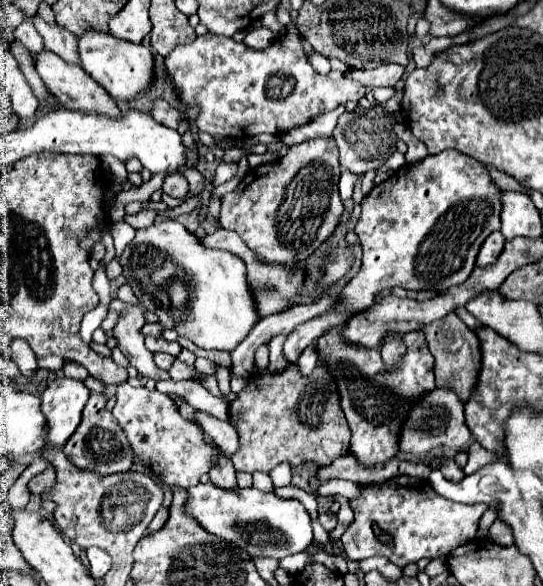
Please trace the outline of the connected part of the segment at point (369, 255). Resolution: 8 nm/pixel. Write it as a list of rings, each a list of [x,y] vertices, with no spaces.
[[[441,151],[439,155],[429,155],[429,157],[425,157],[423,161],[415,163],[415,165],[405,165],[405,167],[401,167],[401,169],[395,171],[387,181],[383,181],[381,185],[373,187],[371,193],[369,193],[369,195],[363,199],[363,203],[361,203],[361,219],[359,219],[359,223],[357,223],[357,227],[355,227],[355,233],[359,235],[359,241],[361,241],[361,247],[363,247],[363,265],[361,265],[361,271],[357,273],[357,277],[353,277],[353,279],[345,285],[345,289],[341,291],[341,301],[339,301],[339,305],[337,305],[331,313],[325,313],[323,317],[317,317],[317,319],[313,319],[313,321],[301,323],[301,325],[287,337],[287,341],[285,341],[285,345],[283,345],[285,359],[287,359],[289,363],[295,363],[295,361],[299,359],[299,355],[303,353],[303,349],[309,347],[313,341],[317,341],[317,337],[319,337],[321,333],[329,331],[331,327],[335,327],[335,325],[339,325],[339,323],[345,323],[347,319],[351,319],[351,313],[355,313],[357,309],[365,309],[365,307],[373,305],[373,297],[375,297],[381,289],[403,287],[403,289],[407,289],[407,291],[423,291],[423,289],[447,291],[449,287],[463,283],[463,281],[469,277],[469,273],[475,269],[475,259],[477,259],[477,253],[479,253],[481,243],[483,243],[493,231],[499,231],[499,229],[501,229],[501,189],[493,183],[489,171],[487,171],[485,165],[479,163],[477,159],[473,159],[473,157],[465,155],[465,153],[459,153],[459,151]]]

